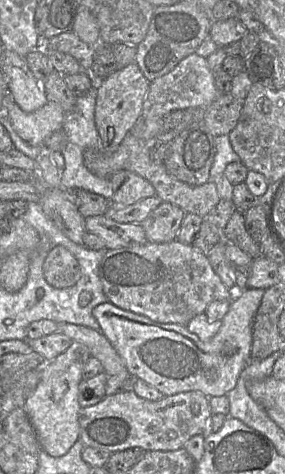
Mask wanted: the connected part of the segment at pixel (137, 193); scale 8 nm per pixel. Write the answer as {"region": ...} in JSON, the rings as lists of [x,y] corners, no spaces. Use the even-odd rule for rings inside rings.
{"region":[[[117,171],[111,176],[110,181],[113,205],[129,206],[156,195],[153,186],[146,179],[131,171]]]}

